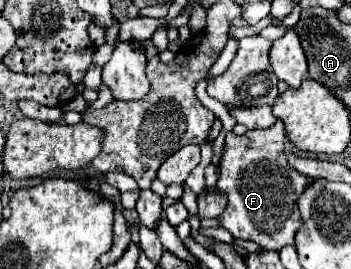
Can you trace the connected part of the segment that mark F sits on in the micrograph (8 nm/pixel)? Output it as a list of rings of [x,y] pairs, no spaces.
[[[276,121],[268,129],[246,131],[244,135],[228,131],[224,155],[220,159],[220,177],[216,189],[228,197],[228,205],[218,217],[220,227],[238,239],[258,243],[264,251],[280,251],[286,245],[294,245],[294,235],[302,227],[298,197],[314,181],[312,177],[306,177],[288,165],[284,143],[286,135],[282,121]]]

